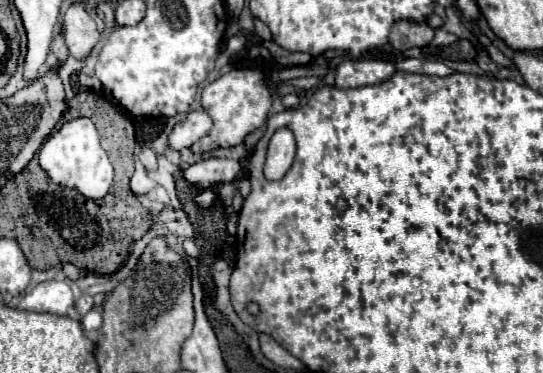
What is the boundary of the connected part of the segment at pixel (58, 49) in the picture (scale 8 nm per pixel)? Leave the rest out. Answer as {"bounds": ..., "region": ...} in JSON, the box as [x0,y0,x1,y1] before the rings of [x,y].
{"bounds":[52,34,68,64],"region":[[[58,34],[58,36],[54,38],[54,48],[52,48],[52,52],[54,52],[54,56],[58,58],[58,64],[64,64],[64,60],[68,58],[68,48],[66,48],[66,44],[64,44],[64,36],[62,36],[62,34]]]}

